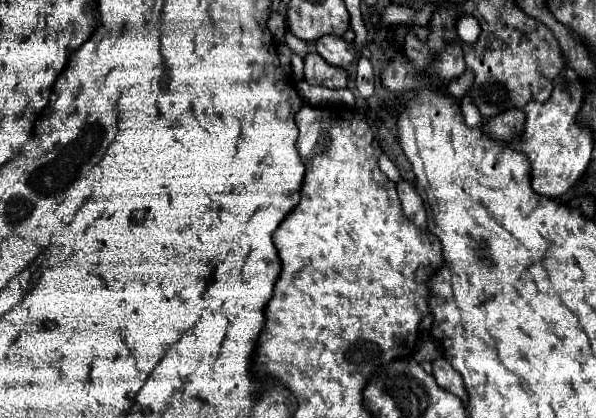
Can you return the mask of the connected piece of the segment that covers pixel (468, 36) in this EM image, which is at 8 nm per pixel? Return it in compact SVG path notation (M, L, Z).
M463 16L457 20L457 34L463 42L469 42L473 44L479 36L481 28L479 28L479 22L473 18L473 16Z

